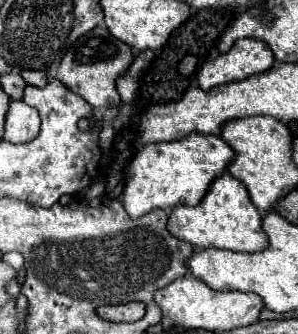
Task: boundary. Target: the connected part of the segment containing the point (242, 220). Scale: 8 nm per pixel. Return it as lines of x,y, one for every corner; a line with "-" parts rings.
230,173
218,177
196,207
176,207
168,217
168,229
174,237
202,249
218,247
230,251
264,251
268,247
268,235
262,229
262,215
252,205
244,183

